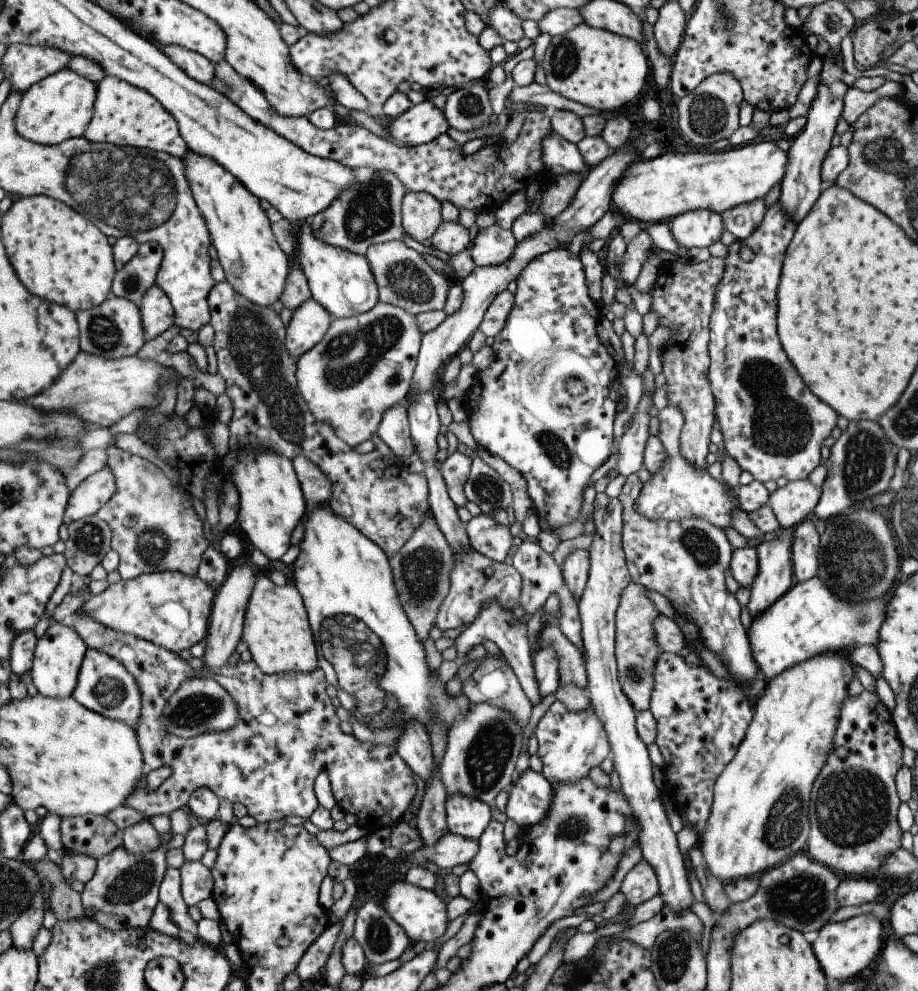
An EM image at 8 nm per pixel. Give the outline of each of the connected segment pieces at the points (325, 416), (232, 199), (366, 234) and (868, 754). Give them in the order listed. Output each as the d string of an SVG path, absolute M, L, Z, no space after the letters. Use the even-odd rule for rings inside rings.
M379 301L375 303L373 308L370 308L367 312L358 314L357 316L332 319L329 328L325 331L321 340L295 360L295 390L302 396L302 400L306 402L307 408L310 410L310 413L314 416L316 421L329 425L333 429L335 436L340 438L343 442L345 442L345 444L348 444L350 447L357 446L357 444L361 444L364 440L369 440L369 438L371 438L371 434L376 432L378 422L380 421L382 414L389 407L404 401L405 396L410 390L410 378L412 377L412 372L416 365L416 356L418 355L420 347L420 337L421 334L417 325L417 317L407 314L407 312L405 312L402 308L394 307L393 305L388 305L387 303Z
M188 149L182 159L187 184L205 226L212 235L213 248L223 269L224 280L232 285L237 294L253 304L270 307L282 293L289 262L274 239L269 219L261 209L258 197L253 196L234 175L212 158ZM233 262L241 264L239 276L233 276L229 270Z
M366 166L354 168L352 172L352 185L344 188L326 209L304 218L304 222L308 222L320 241L360 255L365 254L368 246L402 241L404 230L400 223L400 202L406 188L401 181L391 171Z
M865 689L856 696L847 696L842 702L832 740L833 748L843 746L847 750L847 756L838 759L833 752L829 753L811 785L807 805L810 827L805 853L842 878L873 877L875 874L880 876L881 861L900 847L902 831L895 819L900 800L894 787L894 778L902 770L902 746L890 713L875 693Z

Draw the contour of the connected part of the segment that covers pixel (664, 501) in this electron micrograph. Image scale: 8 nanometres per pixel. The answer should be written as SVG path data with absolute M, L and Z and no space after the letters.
M668 404L658 412L656 417L659 421L657 438L664 446L668 457L661 470L653 473L650 480L643 483L634 505L635 510L652 521L657 519L680 521L681 519L699 517L724 530L727 525L730 526L732 510L739 510L736 506L733 490L728 486L732 495L727 496L725 488L709 477L705 469L700 471L680 455L678 438L684 420L681 411L677 407Z

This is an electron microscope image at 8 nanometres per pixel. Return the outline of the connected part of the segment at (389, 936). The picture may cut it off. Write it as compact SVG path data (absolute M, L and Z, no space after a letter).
M365 902L355 913L352 937L364 952L368 967L394 961L411 945L405 931L377 902Z

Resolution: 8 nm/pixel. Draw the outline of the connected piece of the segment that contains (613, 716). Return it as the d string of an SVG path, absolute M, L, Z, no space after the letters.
M604 492L595 493L593 501L591 503L593 504L592 519L594 522L594 533L592 534L591 544L588 549L590 563L589 563L588 575L586 578L586 585L585 585L584 591L582 592L581 598L576 602L578 606L578 619L580 624L580 637L582 640L582 650L584 651L584 667L586 670L585 692L587 694L590 705L593 707L594 713L597 715L597 718L601 721L602 727L604 728L604 731L609 743L610 756L612 758L612 768L618 774L618 777L620 780L620 791L624 794L624 797L627 799L631 812L633 813L634 819L637 821L637 824L640 830L638 832L637 840L638 840L639 850L641 851L641 854L642 854L642 858L645 859L650 864L650 867L654 870L656 881L658 882L658 894L661 895L662 901L664 902L663 905L669 906L669 908L673 909L673 912L676 915L678 915L682 910L685 910L685 909L690 910L691 900L693 900L691 891L689 890L688 881L687 881L688 865L685 864L684 858L682 857L679 847L677 846L676 834L674 834L671 831L671 828L669 827L669 824L667 822L667 817L661 806L661 802L660 802L661 796L659 795L659 790L655 789L655 786L653 786L653 778L651 777L652 764L651 764L651 761L649 761L649 757L647 757L647 750L645 748L646 745L644 745L643 742L641 742L641 739L637 736L637 733L635 730L635 725L634 725L635 712L633 711L634 708L631 706L631 703L626 699L625 693L623 692L623 689L621 688L621 685L619 684L619 681L617 678L618 670L616 669L616 658L614 655L614 614L616 613L616 608L618 607L621 591L631 582L629 571L626 569L626 562L624 559L624 552L622 549L622 540L620 537L621 531L622 531L621 504L619 503L619 500L617 499L617 497L614 497L614 498L607 497L607 495L605 495Z

